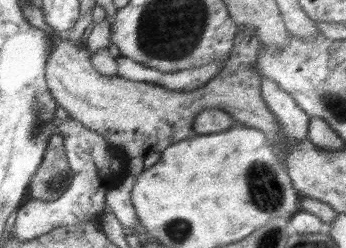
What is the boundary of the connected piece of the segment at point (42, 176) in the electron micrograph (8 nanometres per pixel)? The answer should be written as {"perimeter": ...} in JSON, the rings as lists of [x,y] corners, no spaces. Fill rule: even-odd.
{"perimeter":[[[53,134],[49,137],[49,145],[45,149],[43,161],[30,183],[32,199],[55,201],[69,187],[73,172],[67,162],[63,141],[65,138],[61,134]]]}

